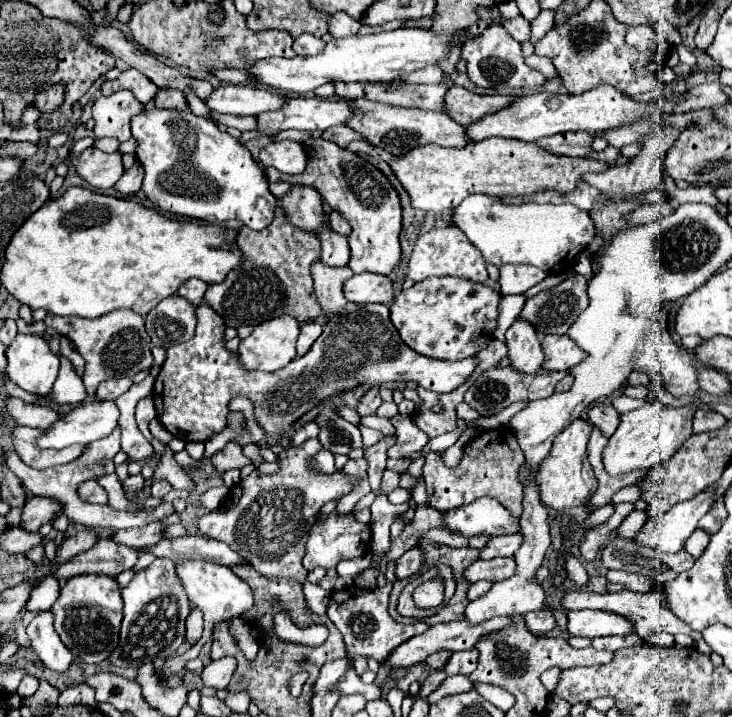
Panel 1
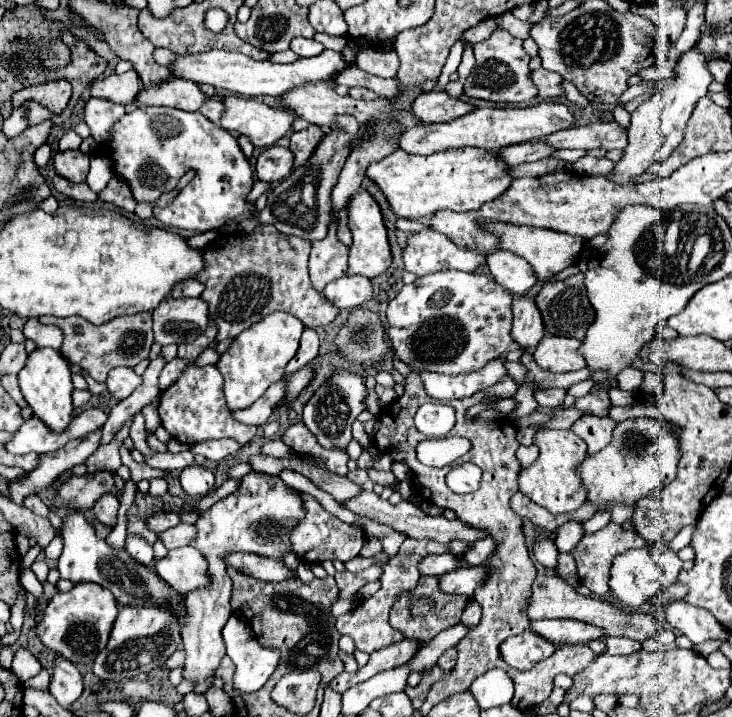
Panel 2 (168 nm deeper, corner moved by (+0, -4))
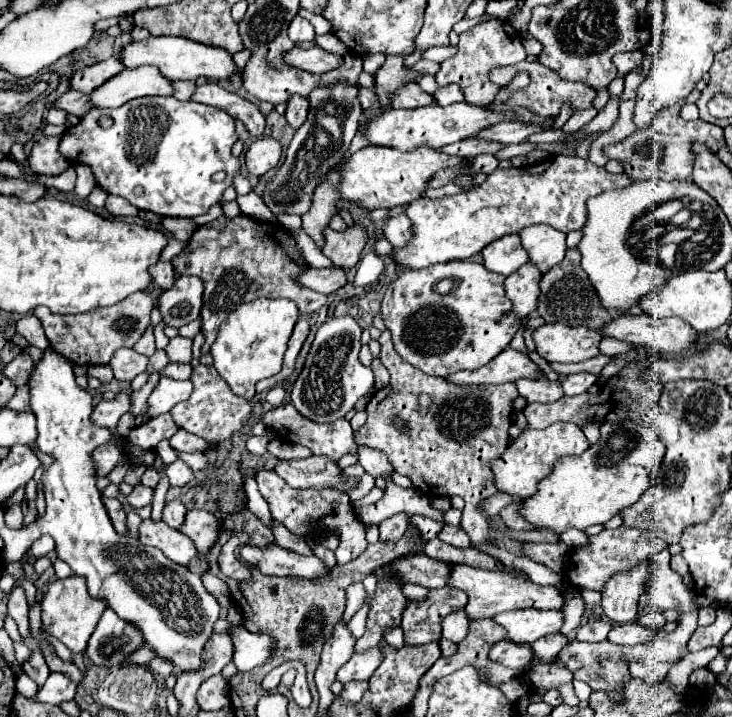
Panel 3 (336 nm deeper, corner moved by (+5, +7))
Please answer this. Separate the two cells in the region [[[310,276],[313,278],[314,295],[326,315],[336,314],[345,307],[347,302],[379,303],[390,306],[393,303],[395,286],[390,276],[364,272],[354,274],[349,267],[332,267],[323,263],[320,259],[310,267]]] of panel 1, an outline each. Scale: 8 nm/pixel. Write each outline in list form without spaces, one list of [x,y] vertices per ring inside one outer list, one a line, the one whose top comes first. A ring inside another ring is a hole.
[[[320,259],[310,267],[310,276],[313,278],[314,295],[326,315],[336,314],[347,304],[342,291],[345,280],[352,278],[354,272],[349,267],[332,267]]]
[[[364,272],[354,274],[345,280],[342,291],[349,302],[379,303],[390,306],[393,303],[395,286],[390,276]]]

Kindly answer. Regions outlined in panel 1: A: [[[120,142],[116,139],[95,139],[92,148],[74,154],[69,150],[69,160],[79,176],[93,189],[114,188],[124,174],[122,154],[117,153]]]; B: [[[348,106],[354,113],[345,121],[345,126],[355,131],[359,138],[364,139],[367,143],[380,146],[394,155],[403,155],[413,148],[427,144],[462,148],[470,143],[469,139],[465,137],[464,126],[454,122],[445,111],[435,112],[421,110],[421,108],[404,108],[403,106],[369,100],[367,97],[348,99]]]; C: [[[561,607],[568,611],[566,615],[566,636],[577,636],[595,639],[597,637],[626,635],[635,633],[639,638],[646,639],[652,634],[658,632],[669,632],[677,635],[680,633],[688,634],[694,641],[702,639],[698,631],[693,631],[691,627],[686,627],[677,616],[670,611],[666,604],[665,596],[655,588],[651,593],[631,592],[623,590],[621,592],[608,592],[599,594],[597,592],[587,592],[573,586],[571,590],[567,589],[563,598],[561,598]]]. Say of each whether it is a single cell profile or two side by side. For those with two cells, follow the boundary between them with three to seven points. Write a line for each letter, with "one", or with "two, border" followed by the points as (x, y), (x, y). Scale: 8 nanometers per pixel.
A: two, border (92, 148), (96, 147), (102, 151), (116, 152)
B: one
C: two, border (568, 612), (586, 608), (611, 611), (622, 616), (632, 626), (633, 632)

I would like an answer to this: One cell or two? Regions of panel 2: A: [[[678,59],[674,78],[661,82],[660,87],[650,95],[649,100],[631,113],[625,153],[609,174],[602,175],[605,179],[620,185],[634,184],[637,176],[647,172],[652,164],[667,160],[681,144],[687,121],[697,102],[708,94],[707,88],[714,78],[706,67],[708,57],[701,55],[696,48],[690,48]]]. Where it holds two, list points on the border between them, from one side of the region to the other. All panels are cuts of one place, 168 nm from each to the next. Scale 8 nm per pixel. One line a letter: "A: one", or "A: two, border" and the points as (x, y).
A: one

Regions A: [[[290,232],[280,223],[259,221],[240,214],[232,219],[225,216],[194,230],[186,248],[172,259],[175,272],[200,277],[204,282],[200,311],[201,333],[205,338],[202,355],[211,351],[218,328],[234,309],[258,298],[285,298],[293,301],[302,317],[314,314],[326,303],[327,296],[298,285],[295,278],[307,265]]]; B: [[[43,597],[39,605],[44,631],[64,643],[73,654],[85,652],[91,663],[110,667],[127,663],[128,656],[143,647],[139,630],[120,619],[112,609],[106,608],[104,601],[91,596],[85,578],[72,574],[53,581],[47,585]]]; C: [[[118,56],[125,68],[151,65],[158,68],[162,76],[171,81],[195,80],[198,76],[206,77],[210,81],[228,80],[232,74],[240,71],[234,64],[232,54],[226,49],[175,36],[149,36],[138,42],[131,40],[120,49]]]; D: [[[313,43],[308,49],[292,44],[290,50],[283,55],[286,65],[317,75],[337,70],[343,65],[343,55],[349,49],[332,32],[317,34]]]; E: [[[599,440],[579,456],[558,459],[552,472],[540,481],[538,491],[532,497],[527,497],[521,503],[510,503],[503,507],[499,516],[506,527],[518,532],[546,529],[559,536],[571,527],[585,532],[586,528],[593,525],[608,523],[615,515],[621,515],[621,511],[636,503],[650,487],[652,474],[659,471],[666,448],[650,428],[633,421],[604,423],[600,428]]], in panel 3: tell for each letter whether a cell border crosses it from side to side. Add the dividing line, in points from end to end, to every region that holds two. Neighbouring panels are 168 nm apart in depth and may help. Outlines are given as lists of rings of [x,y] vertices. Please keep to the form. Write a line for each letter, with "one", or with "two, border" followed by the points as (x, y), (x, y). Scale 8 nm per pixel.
A: one
B: two, border (107, 608), (97, 620), (87, 640), (85, 651)
C: one
D: two, border (314, 45), (328, 51), (342, 56)
E: two, border (521, 503), (518, 513), (534, 528)

